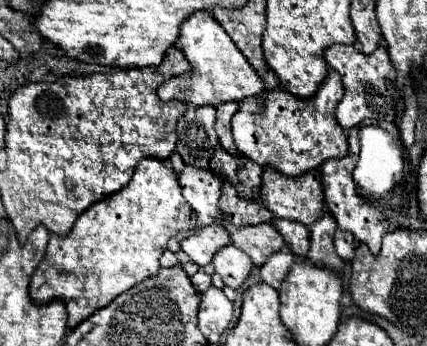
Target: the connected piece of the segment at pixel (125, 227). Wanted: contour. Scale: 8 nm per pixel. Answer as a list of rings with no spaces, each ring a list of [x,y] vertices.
[[[155,156],[143,158],[137,164],[131,182],[123,186],[117,194],[111,194],[105,200],[95,202],[83,214],[79,214],[67,236],[51,234],[45,260],[39,264],[29,284],[31,298],[35,302],[49,302],[49,294],[57,294],[57,298],[61,298],[67,304],[69,328],[75,328],[95,310],[115,300],[121,292],[155,276],[159,272],[159,256],[167,248],[169,238],[175,236],[179,230],[191,230],[195,226],[197,214],[193,214],[193,208],[185,202],[177,174],[169,166],[169,160],[161,160]]]

